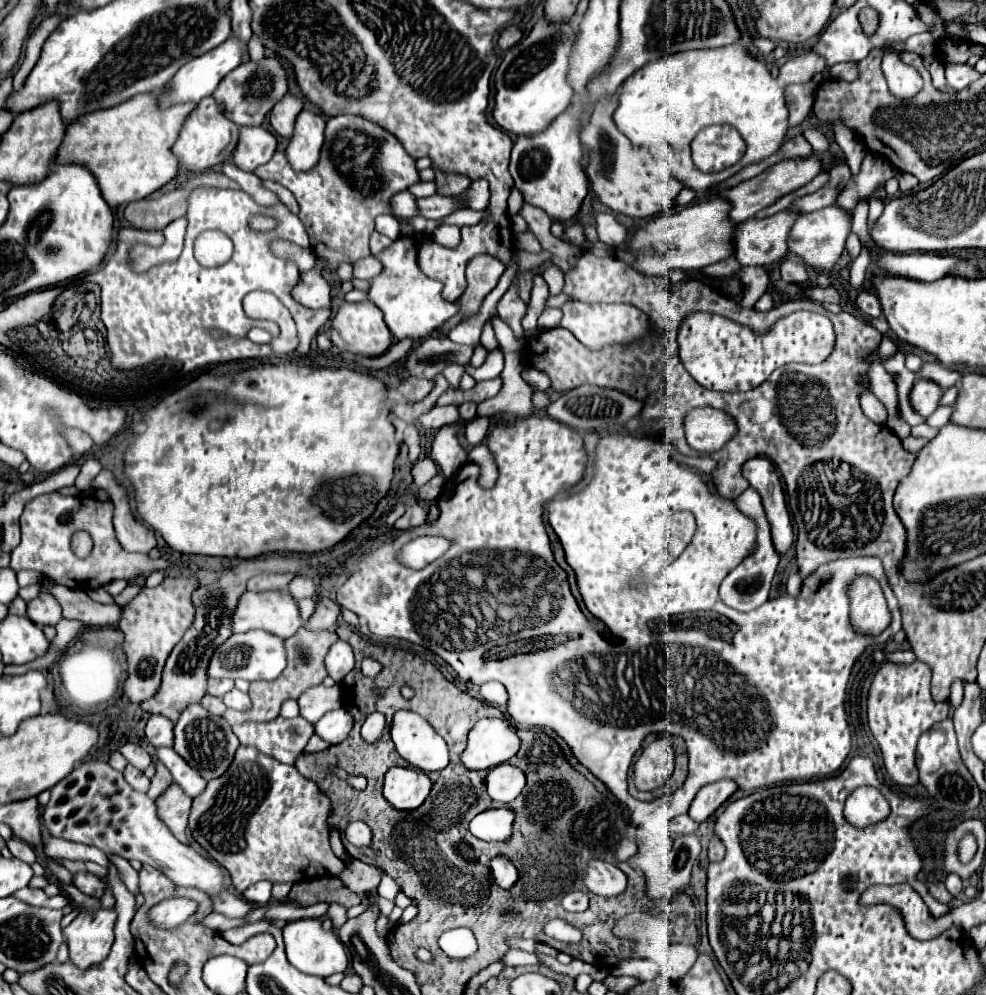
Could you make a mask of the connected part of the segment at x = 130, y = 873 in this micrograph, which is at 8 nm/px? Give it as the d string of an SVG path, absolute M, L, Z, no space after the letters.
M109 856L109 860L113 860L117 866L119 866L119 872L123 872L123 882L125 886L135 894L139 896L139 886L137 886L137 870L123 858L115 858L115 856Z

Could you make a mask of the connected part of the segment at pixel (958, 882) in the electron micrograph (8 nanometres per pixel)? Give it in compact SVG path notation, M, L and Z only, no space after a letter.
M949 874L945 880L945 888L949 890L951 896L957 896L963 890L963 880L957 874Z

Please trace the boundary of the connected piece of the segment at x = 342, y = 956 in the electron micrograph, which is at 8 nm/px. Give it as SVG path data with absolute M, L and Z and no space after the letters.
M295 920L289 922L283 928L283 940L285 940L285 952L289 962L305 972L305 974L315 974L321 978L327 978L337 972L345 972L349 966L349 954L345 944L339 940L335 932L325 932L321 920Z

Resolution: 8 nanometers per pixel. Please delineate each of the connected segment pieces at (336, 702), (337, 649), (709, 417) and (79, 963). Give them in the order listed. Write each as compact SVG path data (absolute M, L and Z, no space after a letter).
M317 684L299 696L299 712L311 724L315 724L323 714L335 708L341 708L341 686L339 684L331 688Z
M339 640L331 646L327 658L325 658L325 668L327 668L327 674L335 680L335 682L341 682L355 666L355 658L353 658L353 650L347 642Z
M697 408L689 412L685 422L685 436L687 444L693 450L711 452L719 450L735 434L735 422L721 410L713 408Z
M99 910L93 916L81 912L67 928L63 928L71 964L75 964L79 970L89 970L89 966L103 962L109 956L109 950L115 940L115 920L115 910Z

